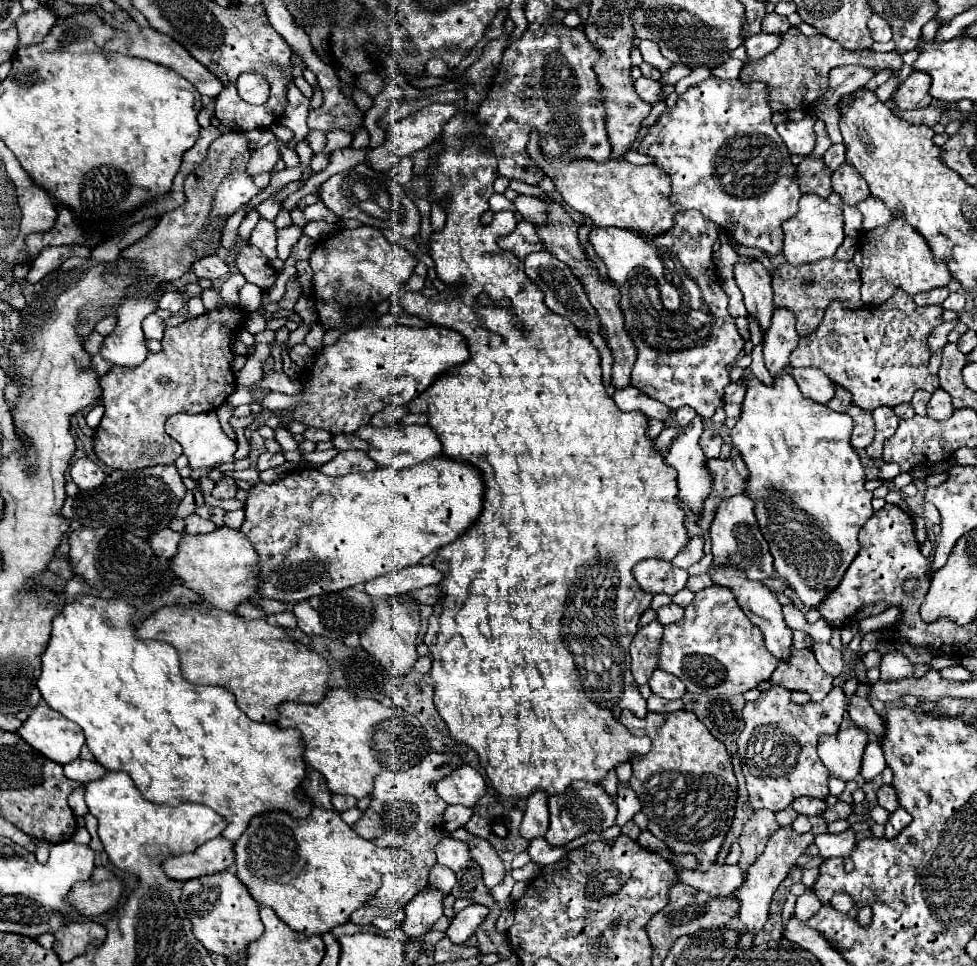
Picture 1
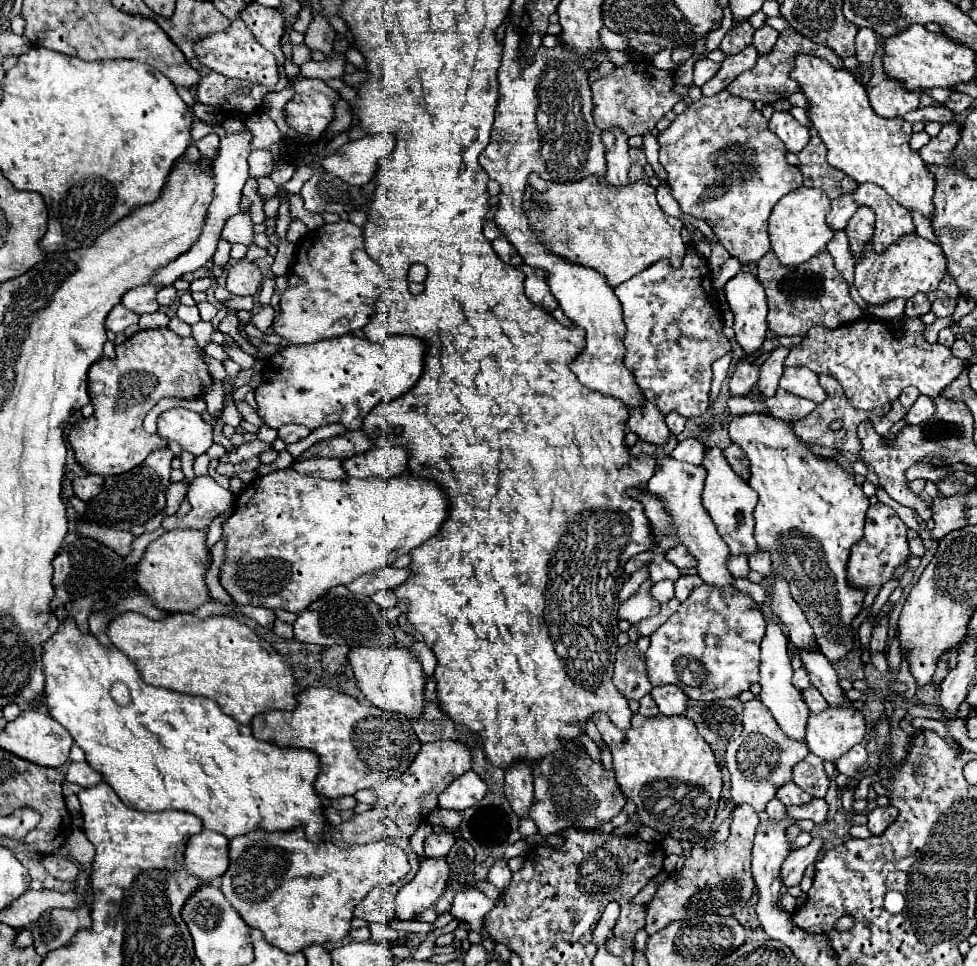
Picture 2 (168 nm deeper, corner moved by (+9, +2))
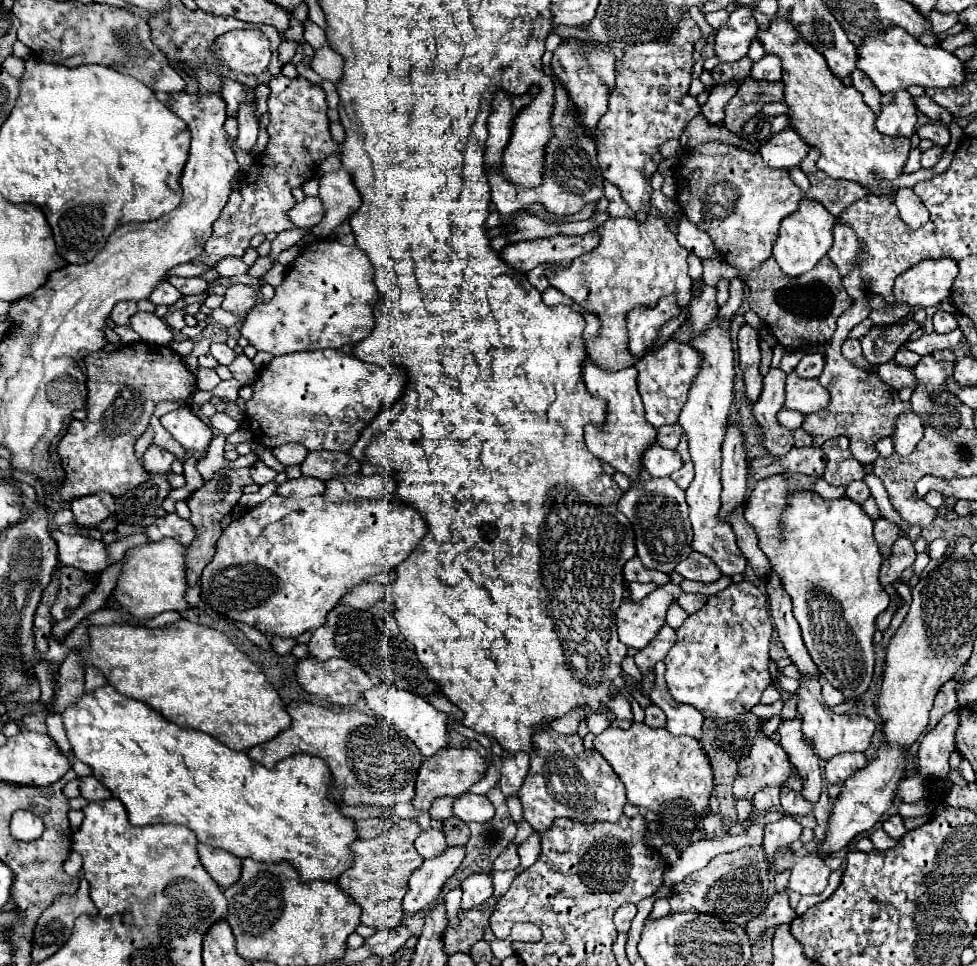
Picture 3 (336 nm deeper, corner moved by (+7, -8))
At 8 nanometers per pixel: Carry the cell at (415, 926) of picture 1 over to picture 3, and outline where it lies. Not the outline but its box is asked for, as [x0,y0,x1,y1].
[402,846,464,916]

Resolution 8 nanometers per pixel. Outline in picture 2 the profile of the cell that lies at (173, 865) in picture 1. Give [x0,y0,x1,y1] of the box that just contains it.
[184,830,228,882]

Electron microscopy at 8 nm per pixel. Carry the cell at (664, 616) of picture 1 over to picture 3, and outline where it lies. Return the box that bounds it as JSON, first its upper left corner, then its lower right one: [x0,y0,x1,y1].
[616,584,682,648]

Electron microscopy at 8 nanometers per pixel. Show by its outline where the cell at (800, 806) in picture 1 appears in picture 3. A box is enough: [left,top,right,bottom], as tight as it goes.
[780,786,814,816]

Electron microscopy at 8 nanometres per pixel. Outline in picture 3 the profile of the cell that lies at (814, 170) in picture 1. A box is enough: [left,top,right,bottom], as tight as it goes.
[800,148,868,216]

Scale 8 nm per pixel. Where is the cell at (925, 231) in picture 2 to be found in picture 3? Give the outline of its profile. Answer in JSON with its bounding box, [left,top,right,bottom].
[896,188,928,228]

